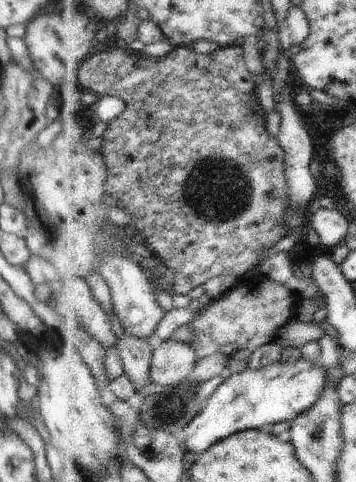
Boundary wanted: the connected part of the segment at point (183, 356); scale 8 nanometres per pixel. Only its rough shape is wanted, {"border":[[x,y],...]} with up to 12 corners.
{"border":[[173,338],[153,350],[151,379],[163,387],[191,377],[202,356]]}

